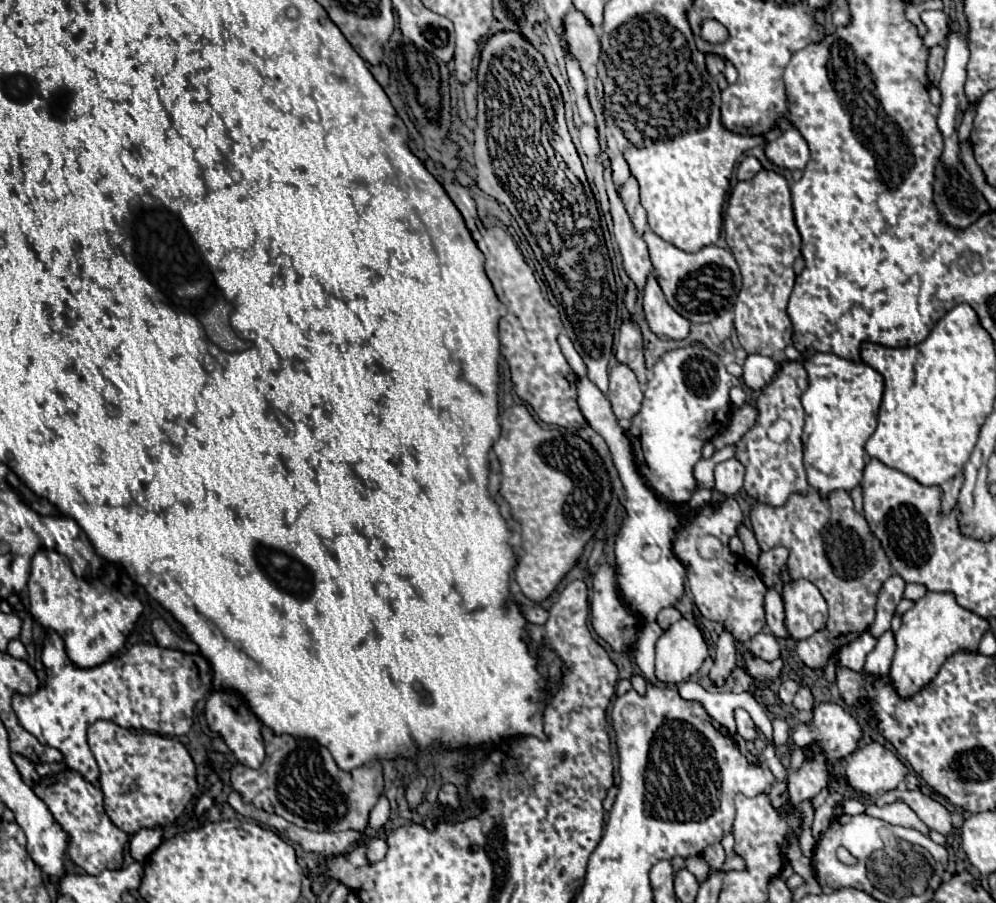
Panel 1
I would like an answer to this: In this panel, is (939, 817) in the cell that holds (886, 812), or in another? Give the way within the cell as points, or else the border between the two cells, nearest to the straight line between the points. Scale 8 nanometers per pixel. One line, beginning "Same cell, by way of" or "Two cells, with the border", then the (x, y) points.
Two cells, with the border (873, 802), (879, 807), (896, 802), (905, 803), (931, 830)

